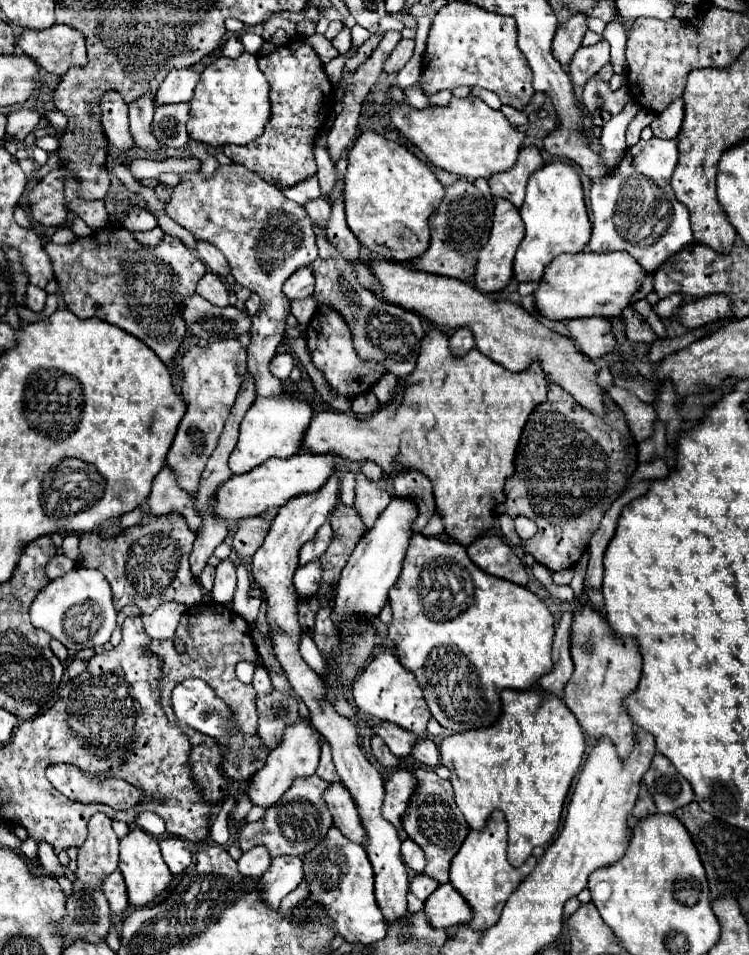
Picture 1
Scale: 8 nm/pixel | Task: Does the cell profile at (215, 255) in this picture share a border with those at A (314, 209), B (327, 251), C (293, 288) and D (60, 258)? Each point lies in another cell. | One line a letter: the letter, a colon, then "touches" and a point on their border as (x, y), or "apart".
A: apart
B: apart
C: apart
D: touches (201, 260)

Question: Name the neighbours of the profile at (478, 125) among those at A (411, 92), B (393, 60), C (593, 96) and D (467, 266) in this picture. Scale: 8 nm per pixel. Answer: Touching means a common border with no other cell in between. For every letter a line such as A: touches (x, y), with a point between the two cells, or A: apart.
A: touches (415, 106)
B: apart
C: apart
D: touches (466, 179)

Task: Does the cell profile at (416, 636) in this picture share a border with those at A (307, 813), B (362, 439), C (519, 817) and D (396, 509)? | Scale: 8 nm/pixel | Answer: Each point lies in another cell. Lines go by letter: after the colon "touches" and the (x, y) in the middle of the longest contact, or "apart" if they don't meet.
A: apart
B: touches (459, 543)
C: touches (500, 709)
D: touches (401, 566)

